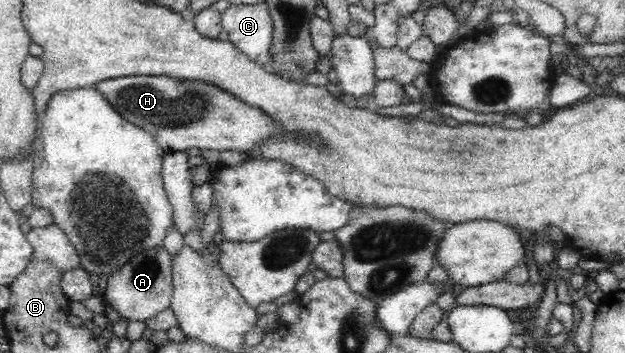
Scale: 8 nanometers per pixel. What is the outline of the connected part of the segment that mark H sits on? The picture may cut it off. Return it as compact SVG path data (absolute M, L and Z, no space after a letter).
M126 76L116 79L107 79L97 83L94 90L98 90L110 107L114 108L118 115L126 122L144 129L152 135L157 144L166 152L186 151L192 147L198 149L212 149L212 151L255 151L258 141L266 141L268 137L278 136L281 127L277 125L262 110L250 107L248 104L234 98L228 92L220 88L200 81L174 80L170 76Z

